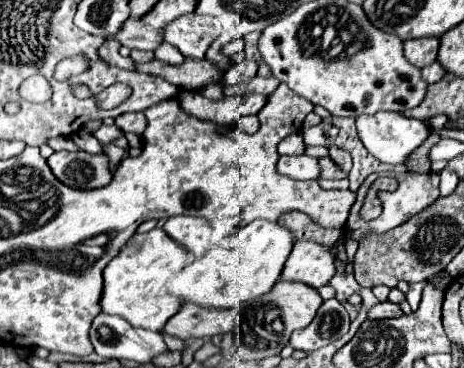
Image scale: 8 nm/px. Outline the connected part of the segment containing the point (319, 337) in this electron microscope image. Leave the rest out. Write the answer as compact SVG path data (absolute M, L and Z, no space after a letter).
M327 299L319 307L315 319L311 321L309 327L293 331L291 335L291 345L293 349L301 351L315 351L321 349L339 337L343 337L349 331L349 313L337 299Z

